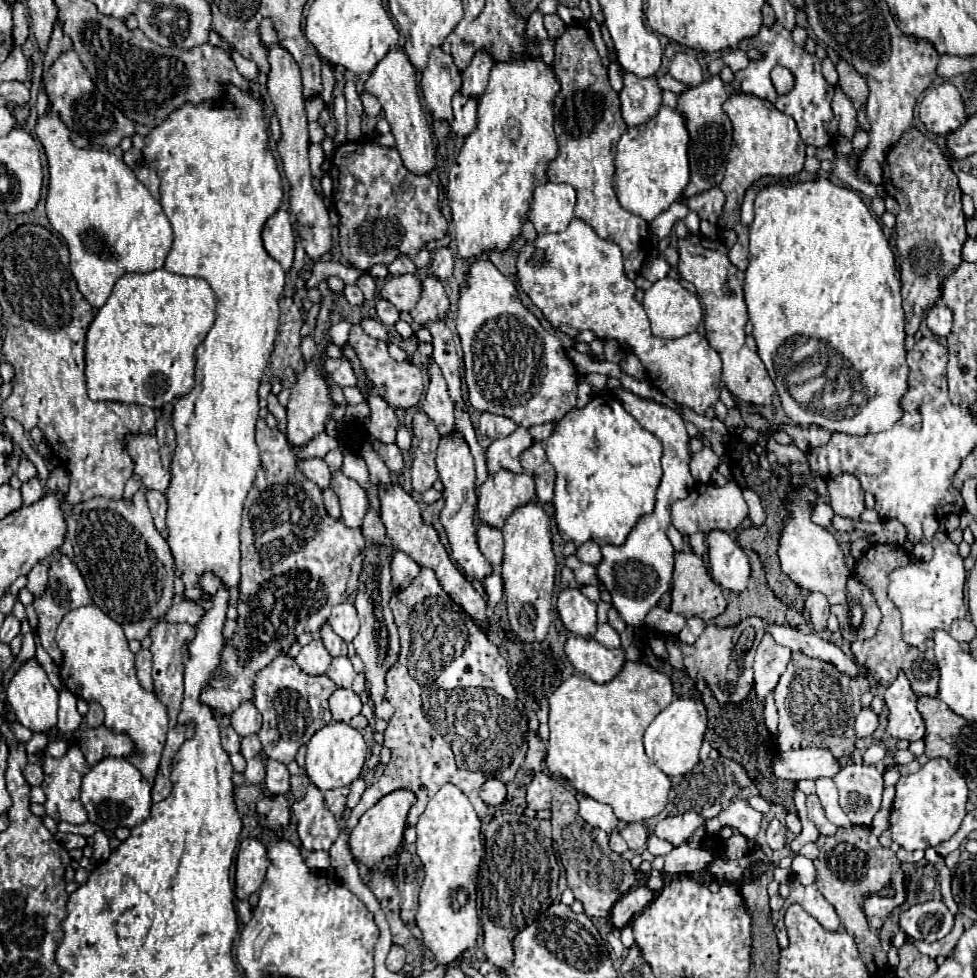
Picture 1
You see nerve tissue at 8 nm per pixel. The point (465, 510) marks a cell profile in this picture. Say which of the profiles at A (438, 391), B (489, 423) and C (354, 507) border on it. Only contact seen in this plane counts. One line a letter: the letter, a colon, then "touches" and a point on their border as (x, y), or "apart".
A: touches (449, 435)
B: apart
C: apart

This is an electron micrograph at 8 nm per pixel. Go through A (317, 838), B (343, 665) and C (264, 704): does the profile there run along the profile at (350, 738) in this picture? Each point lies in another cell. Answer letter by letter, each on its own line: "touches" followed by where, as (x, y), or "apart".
A: touches (316, 787)
B: apart
C: touches (317, 730)

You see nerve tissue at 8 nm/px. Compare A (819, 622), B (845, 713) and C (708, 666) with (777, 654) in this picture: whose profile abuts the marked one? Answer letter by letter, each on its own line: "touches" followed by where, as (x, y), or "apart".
A: apart
B: touches (783, 672)
C: touches (753, 678)

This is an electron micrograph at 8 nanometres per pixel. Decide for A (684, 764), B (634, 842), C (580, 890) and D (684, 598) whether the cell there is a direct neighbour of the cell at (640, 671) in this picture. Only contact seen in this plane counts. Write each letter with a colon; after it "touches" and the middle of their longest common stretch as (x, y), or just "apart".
A: touches (643, 742)
B: touches (633, 822)
C: touches (555, 777)
D: apart

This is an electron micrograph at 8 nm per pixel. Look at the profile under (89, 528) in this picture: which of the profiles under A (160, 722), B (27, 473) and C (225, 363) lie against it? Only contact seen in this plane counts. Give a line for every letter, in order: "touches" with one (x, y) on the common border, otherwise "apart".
A: touches (107, 614)
B: apart
C: touches (171, 552)

